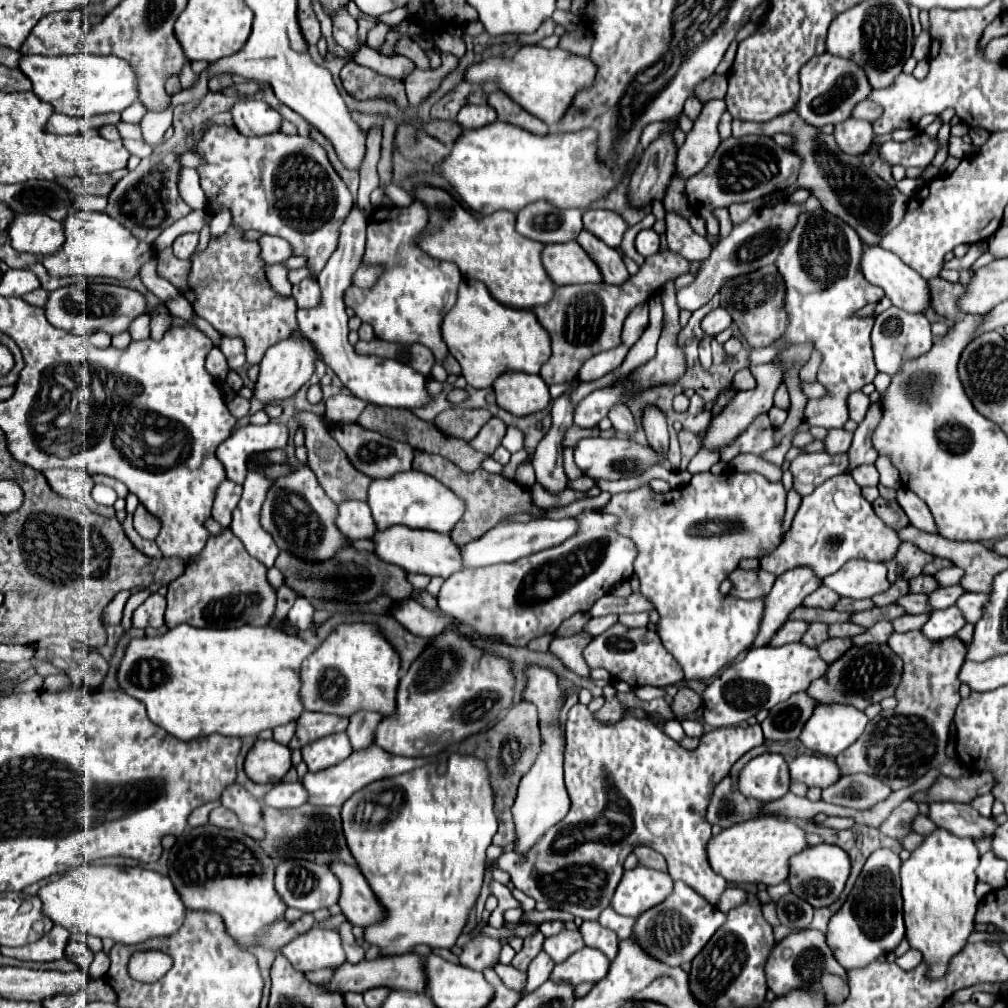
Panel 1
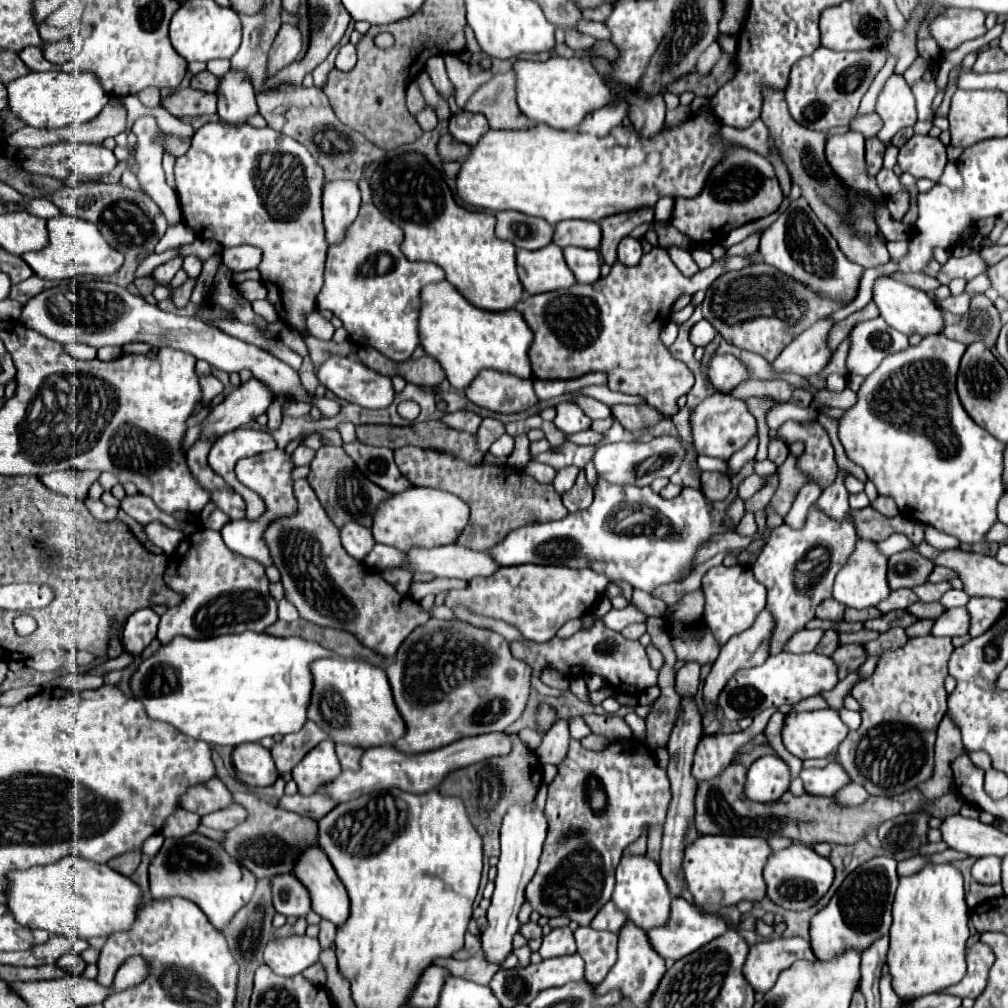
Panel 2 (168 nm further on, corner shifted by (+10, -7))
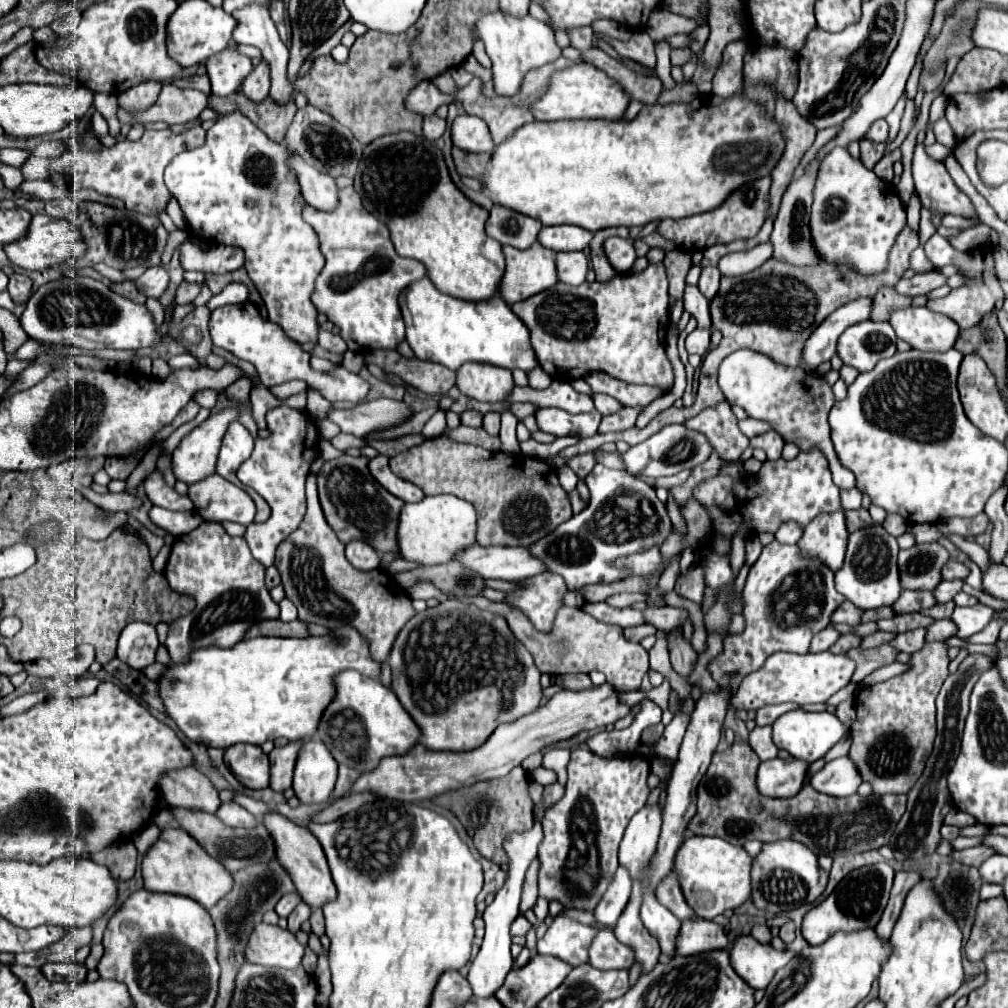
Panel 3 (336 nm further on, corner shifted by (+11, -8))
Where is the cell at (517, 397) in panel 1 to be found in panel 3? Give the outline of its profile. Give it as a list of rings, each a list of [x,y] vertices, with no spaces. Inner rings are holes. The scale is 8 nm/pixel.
[[[461,365],[457,371],[457,389],[477,401],[499,403],[515,387],[509,369],[497,369],[495,365]]]

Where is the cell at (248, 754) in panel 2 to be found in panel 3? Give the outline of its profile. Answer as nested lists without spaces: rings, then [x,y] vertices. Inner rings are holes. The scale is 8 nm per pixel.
[[[233,745],[225,749],[225,763],[247,789],[269,787],[269,759],[257,745]]]

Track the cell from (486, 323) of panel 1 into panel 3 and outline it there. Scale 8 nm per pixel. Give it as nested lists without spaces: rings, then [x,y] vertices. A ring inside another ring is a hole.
[[[423,277],[401,291],[399,307],[407,327],[407,343],[419,359],[437,361],[453,371],[467,361],[523,371],[537,365],[525,323],[499,295],[489,301],[463,301],[437,291],[431,279]]]

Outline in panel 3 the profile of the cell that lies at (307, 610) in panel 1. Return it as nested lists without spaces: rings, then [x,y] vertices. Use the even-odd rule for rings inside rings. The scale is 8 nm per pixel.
[[[285,597],[281,603],[281,621],[295,621],[297,619],[297,609],[295,609],[295,605]]]

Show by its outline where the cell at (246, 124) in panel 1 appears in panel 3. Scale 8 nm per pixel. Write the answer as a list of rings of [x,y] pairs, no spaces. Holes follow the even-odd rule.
[[[227,45],[221,53],[205,61],[207,75],[211,79],[211,93],[227,97],[237,93],[241,81],[253,71],[251,59],[237,51],[237,45]]]

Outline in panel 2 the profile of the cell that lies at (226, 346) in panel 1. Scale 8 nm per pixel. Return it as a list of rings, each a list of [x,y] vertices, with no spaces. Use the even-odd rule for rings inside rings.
[[[68,280],[62,286],[48,288],[42,294],[34,296],[22,310],[20,322],[34,328],[36,332],[44,334],[46,338],[60,342],[60,344],[88,344],[94,348],[102,346],[124,346],[128,342],[148,342],[150,346],[162,348],[172,346],[182,352],[196,356],[198,360],[210,362],[214,368],[224,372],[240,372],[248,368],[260,380],[266,380],[274,394],[290,394],[290,400],[312,402],[320,408],[322,416],[334,416],[340,410],[340,404],[330,398],[316,398],[310,396],[298,380],[298,372],[292,370],[282,360],[274,358],[272,354],[264,352],[258,346],[246,344],[226,332],[204,324],[192,316],[178,316],[162,312],[158,306],[148,304],[144,298],[130,294],[126,288],[120,288],[110,282],[86,282],[80,284],[76,280]]]

